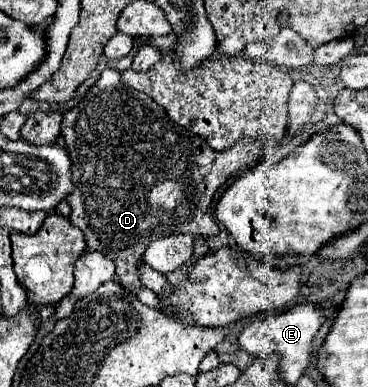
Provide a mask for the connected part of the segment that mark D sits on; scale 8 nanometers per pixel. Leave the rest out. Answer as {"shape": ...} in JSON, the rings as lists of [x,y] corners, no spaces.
{"shape":[[[104,69],[102,75],[98,77],[98,81],[88,89],[88,93],[84,95],[84,99],[78,101],[76,107],[72,107],[70,111],[64,113],[64,125],[62,125],[62,137],[64,137],[64,143],[66,143],[66,149],[72,157],[72,183],[74,183],[74,193],[68,197],[70,205],[72,205],[72,225],[74,227],[80,227],[80,231],[84,233],[86,237],[86,243],[88,243],[88,249],[90,251],[98,251],[102,255],[106,255],[108,259],[114,261],[116,265],[116,281],[128,291],[128,293],[138,293],[142,289],[142,281],[140,281],[140,273],[138,273],[138,267],[144,263],[144,251],[148,249],[148,245],[154,241],[154,239],[160,239],[160,237],[168,237],[168,235],[178,235],[178,233],[192,233],[192,235],[202,235],[202,237],[210,237],[210,235],[218,235],[220,229],[218,225],[214,223],[212,215],[210,215],[210,205],[212,205],[212,197],[216,193],[216,189],[232,175],[236,173],[238,169],[242,167],[248,167],[252,165],[254,161],[262,159],[268,151],[276,151],[280,143],[270,143],[270,141],[240,141],[236,145],[232,145],[230,149],[224,149],[224,151],[212,151],[212,147],[208,147],[208,143],[190,133],[188,129],[180,127],[178,123],[174,123],[166,111],[156,105],[154,99],[150,99],[146,93],[140,93],[132,87],[128,87],[122,77],[120,77],[120,71],[116,69]]]}

